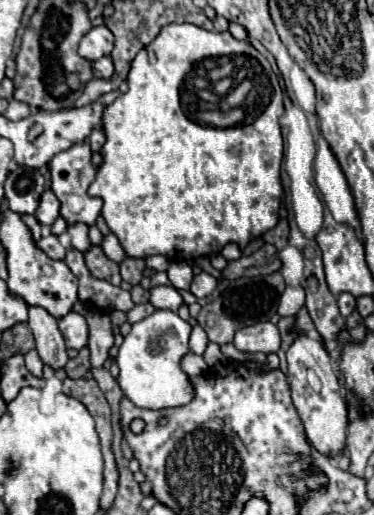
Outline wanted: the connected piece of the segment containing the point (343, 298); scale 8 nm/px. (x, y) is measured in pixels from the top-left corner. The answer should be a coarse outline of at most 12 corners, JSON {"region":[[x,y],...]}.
{"region":[[348,292],[338,296],[338,308],[348,318],[356,308],[356,298]]}

